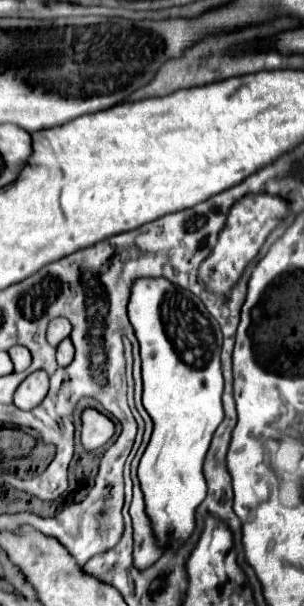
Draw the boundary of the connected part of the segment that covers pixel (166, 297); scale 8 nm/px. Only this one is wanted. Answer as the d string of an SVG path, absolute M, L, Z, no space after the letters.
M164 277L138 279L132 285L128 317L140 341L142 355L142 379L144 395L142 403L154 421L150 443L138 465L138 479L146 501L146 515L152 523L152 533L158 547L178 551L192 535L196 525L196 507L206 497L206 479L202 473L204 455L210 447L212 433L224 419L222 411L222 371L220 371L220 347L222 333L218 321L206 311L204 303L186 289L174 287Z

